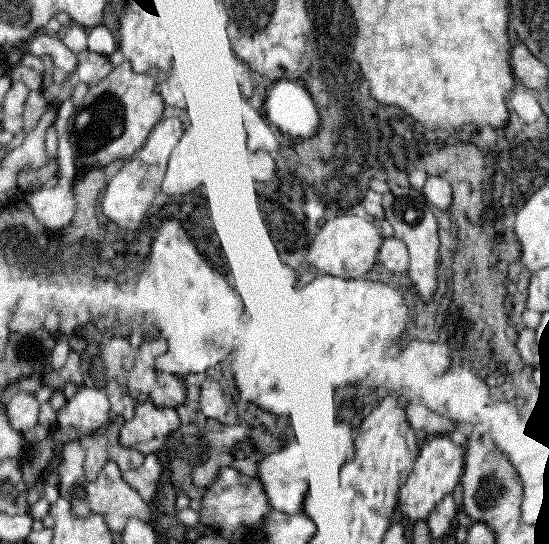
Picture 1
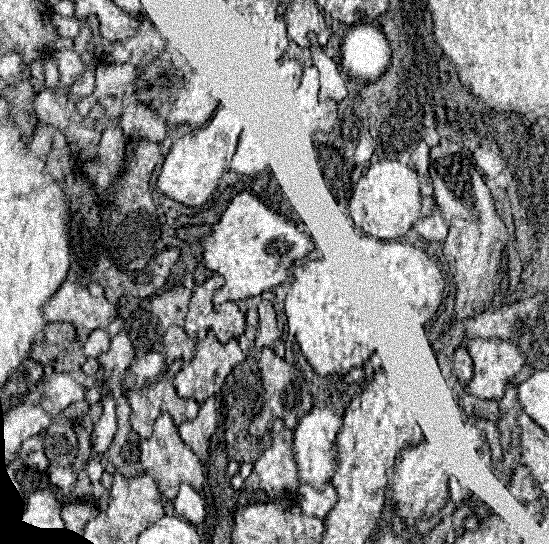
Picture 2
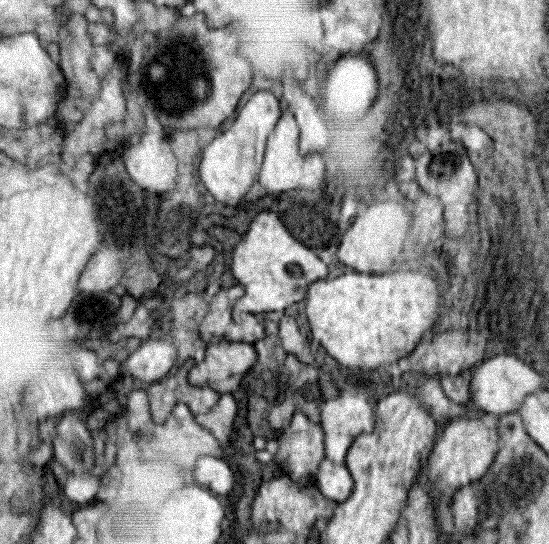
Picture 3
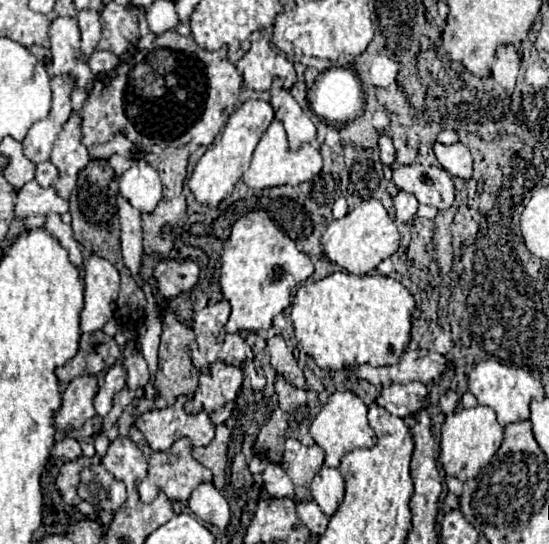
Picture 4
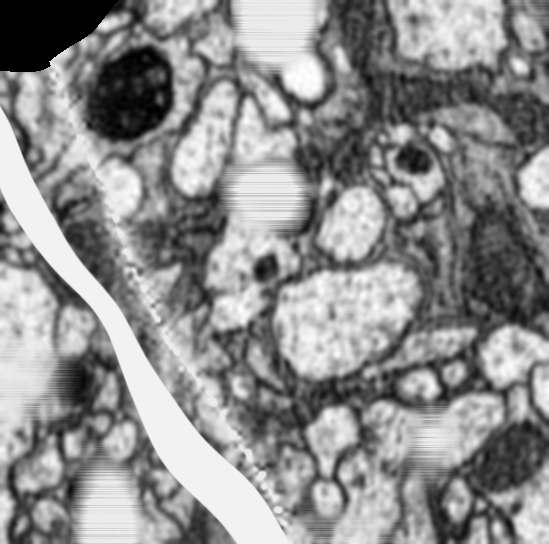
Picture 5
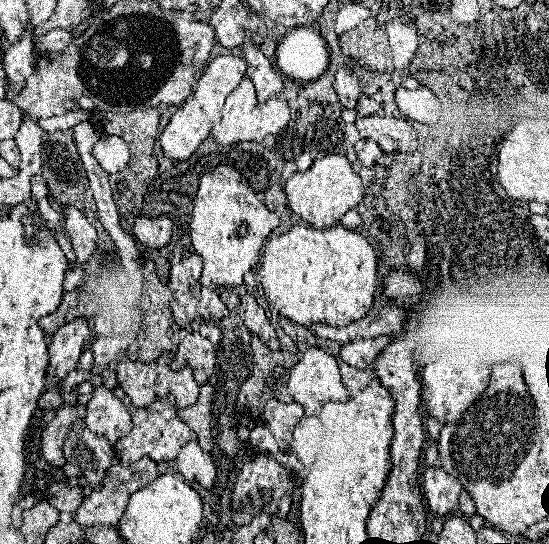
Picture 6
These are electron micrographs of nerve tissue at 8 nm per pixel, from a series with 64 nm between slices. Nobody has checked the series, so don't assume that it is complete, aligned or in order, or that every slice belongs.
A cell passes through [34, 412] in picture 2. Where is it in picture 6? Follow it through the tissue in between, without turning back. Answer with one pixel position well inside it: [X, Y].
[67, 344]

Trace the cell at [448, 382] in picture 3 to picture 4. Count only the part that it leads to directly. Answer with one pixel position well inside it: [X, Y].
[449, 403]

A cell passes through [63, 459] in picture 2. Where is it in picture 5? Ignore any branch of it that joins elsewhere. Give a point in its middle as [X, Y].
[49, 515]

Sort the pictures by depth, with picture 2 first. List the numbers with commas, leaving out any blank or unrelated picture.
2, 1, 3, 5, 4, 6

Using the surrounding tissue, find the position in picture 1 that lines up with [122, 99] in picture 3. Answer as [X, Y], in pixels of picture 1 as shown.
[43, 146]

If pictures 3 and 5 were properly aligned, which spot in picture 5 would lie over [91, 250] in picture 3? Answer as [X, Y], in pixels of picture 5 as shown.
[58, 314]

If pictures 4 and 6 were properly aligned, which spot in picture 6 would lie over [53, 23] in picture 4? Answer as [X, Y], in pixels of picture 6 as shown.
[0, 3]

